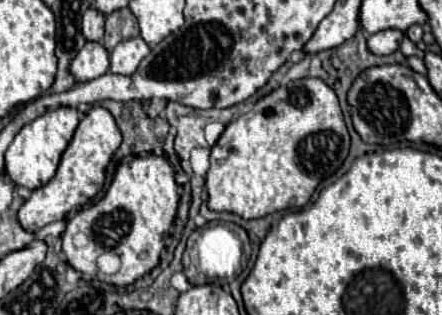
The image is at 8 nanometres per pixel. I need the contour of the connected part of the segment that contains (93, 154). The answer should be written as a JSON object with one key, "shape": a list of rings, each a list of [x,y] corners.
{"shape":[[[92,107],[80,121],[68,149],[64,151],[56,175],[44,187],[32,191],[30,199],[26,199],[26,203],[20,207],[20,211],[18,211],[20,225],[26,231],[36,233],[38,229],[46,227],[48,223],[64,219],[70,211],[74,211],[80,205],[94,199],[104,187],[106,167],[108,167],[112,155],[118,151],[120,143],[122,143],[122,131],[120,131],[116,119],[112,117],[112,113],[104,107]]]}

